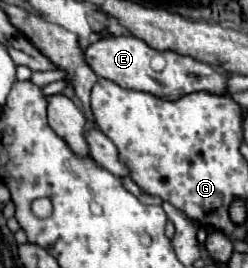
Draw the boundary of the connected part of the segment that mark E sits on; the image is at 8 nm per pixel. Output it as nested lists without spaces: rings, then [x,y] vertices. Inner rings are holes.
[[[134,35],[120,37],[104,37],[90,47],[86,47],[86,61],[92,65],[98,77],[110,79],[116,85],[132,91],[144,91],[156,95],[164,101],[176,101],[190,93],[210,93],[210,95],[226,95],[228,93],[228,73],[218,73],[212,65],[196,61],[192,57],[178,55],[174,51],[156,51],[148,47],[142,39]]]

